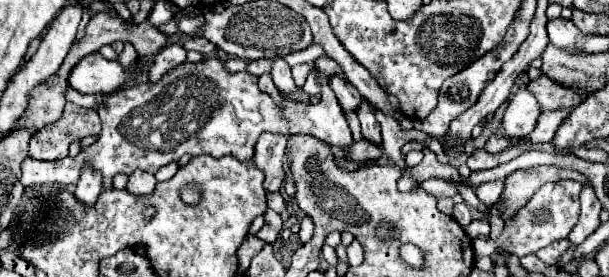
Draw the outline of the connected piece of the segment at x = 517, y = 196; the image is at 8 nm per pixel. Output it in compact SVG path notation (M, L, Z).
M534 166L528 170L516 170L504 180L504 190L496 202L502 220L508 220L516 214L518 206L524 206L536 190L546 182L558 182L564 178L572 178L578 182L586 182L586 178L572 170L560 170L556 166Z

